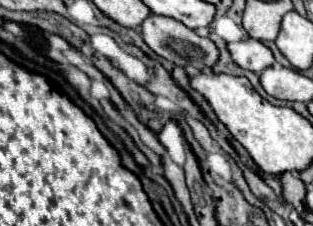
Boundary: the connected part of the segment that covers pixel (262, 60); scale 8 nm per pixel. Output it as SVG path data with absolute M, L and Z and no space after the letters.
M236 41L236 43L226 43L226 49L232 57L232 61L248 71L260 73L266 67L274 65L274 57L266 45L260 41Z

